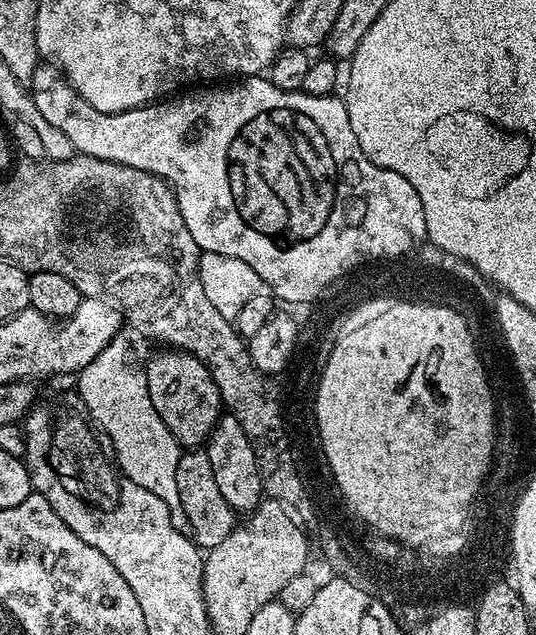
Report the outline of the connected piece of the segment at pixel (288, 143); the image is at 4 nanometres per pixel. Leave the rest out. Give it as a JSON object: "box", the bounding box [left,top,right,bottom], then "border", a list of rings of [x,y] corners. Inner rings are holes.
{"box":[29,66,425,305],"border":[[[40,66],[35,71],[29,82],[29,91],[41,118],[45,118],[49,126],[57,126],[57,130],[65,134],[65,138],[69,138],[78,155],[117,162],[121,166],[133,166],[137,170],[145,170],[166,180],[175,191],[181,218],[185,218],[185,226],[189,226],[189,234],[193,234],[193,242],[197,242],[199,249],[213,254],[229,254],[229,258],[241,258],[241,262],[257,270],[260,281],[266,285],[272,297],[287,295],[284,305],[288,305],[291,300],[308,300],[315,292],[319,292],[319,287],[327,284],[330,276],[340,276],[343,268],[349,267],[354,260],[373,258],[377,254],[403,252],[409,245],[415,244],[417,237],[423,236],[425,209],[419,204],[417,194],[409,194],[409,182],[405,182],[405,178],[397,176],[393,170],[385,170],[369,162],[369,158],[361,150],[361,142],[357,142],[357,134],[353,134],[353,126],[349,126],[348,101],[338,100],[338,95],[311,96],[302,90],[277,90],[270,80],[257,75],[235,83],[227,82],[222,86],[203,86],[198,90],[187,90],[174,98],[134,108],[128,112],[115,112],[110,116],[93,110],[93,106],[81,100],[75,87],[67,81],[67,77],[51,66]]]}

